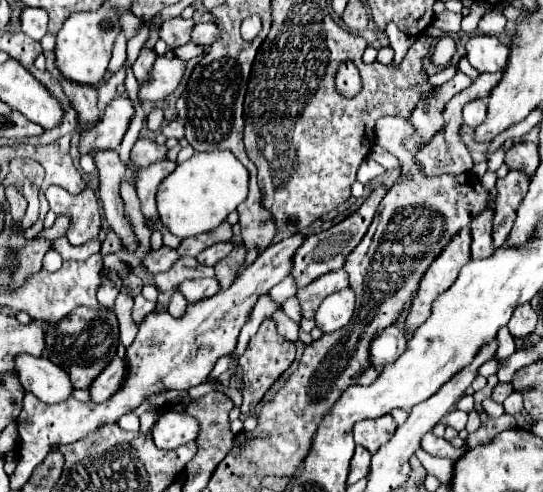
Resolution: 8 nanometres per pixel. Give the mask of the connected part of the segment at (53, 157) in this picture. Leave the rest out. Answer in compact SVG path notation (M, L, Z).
M59 137L51 145L33 145L33 149L27 145L27 157L43 165L45 187L59 185L71 194L79 194L85 189L85 181L69 157L69 139L71 137Z

